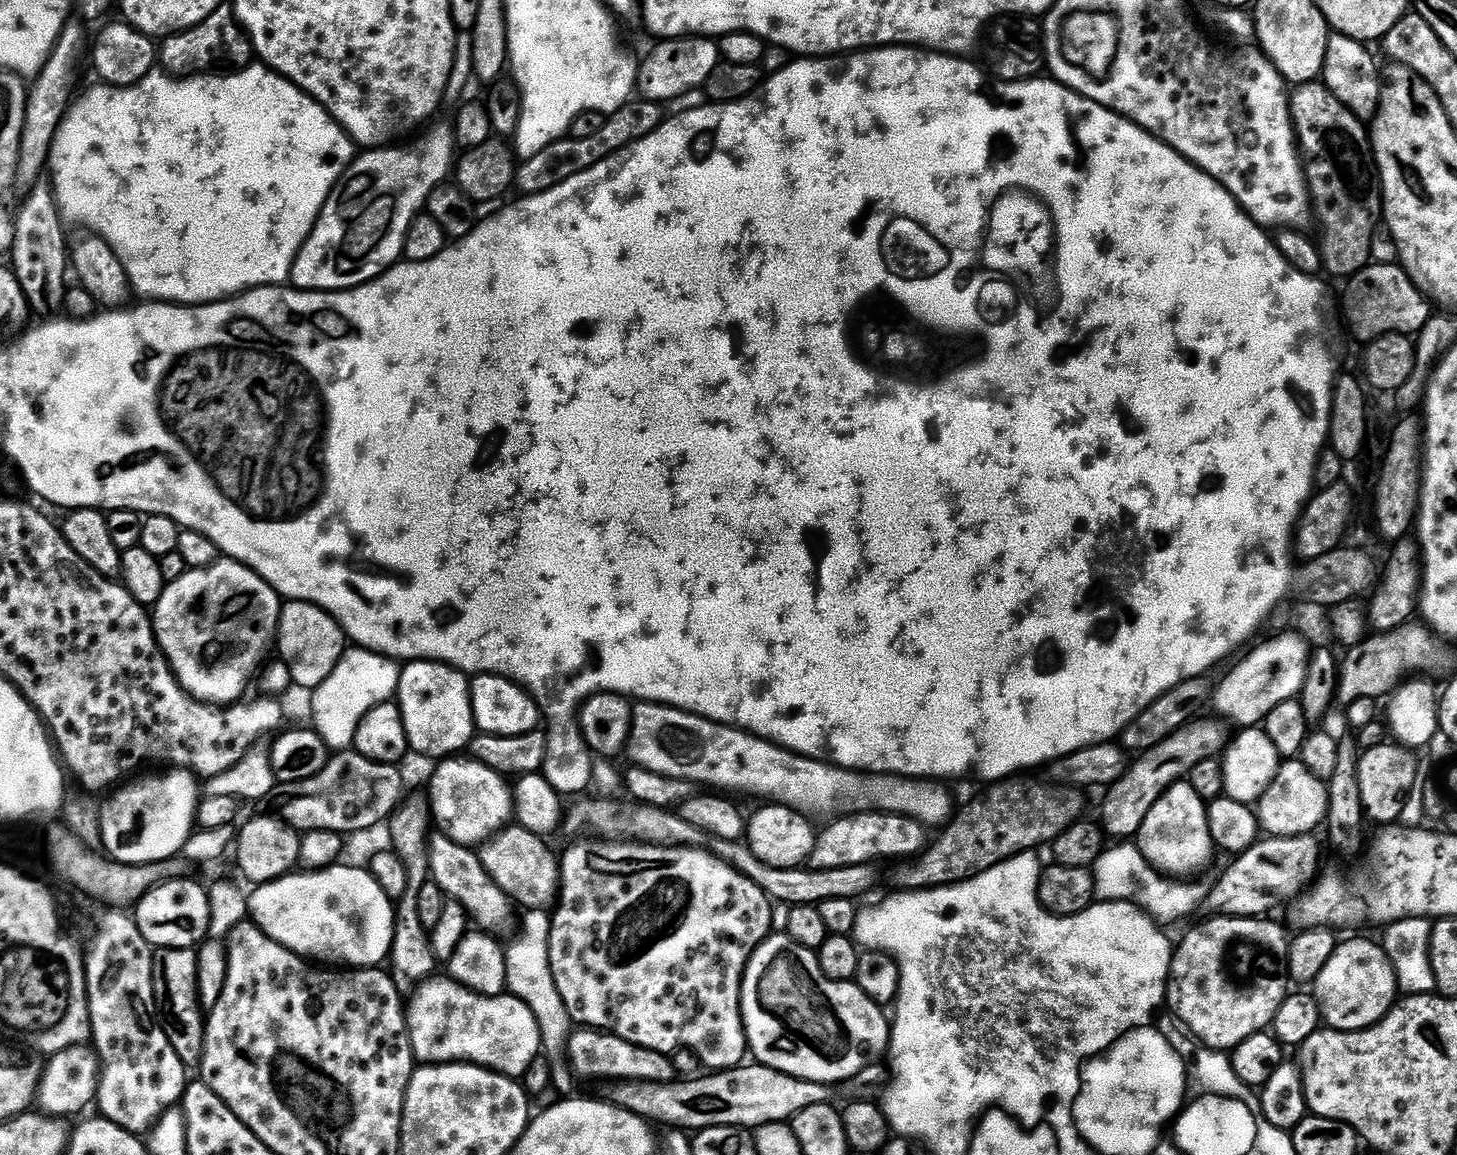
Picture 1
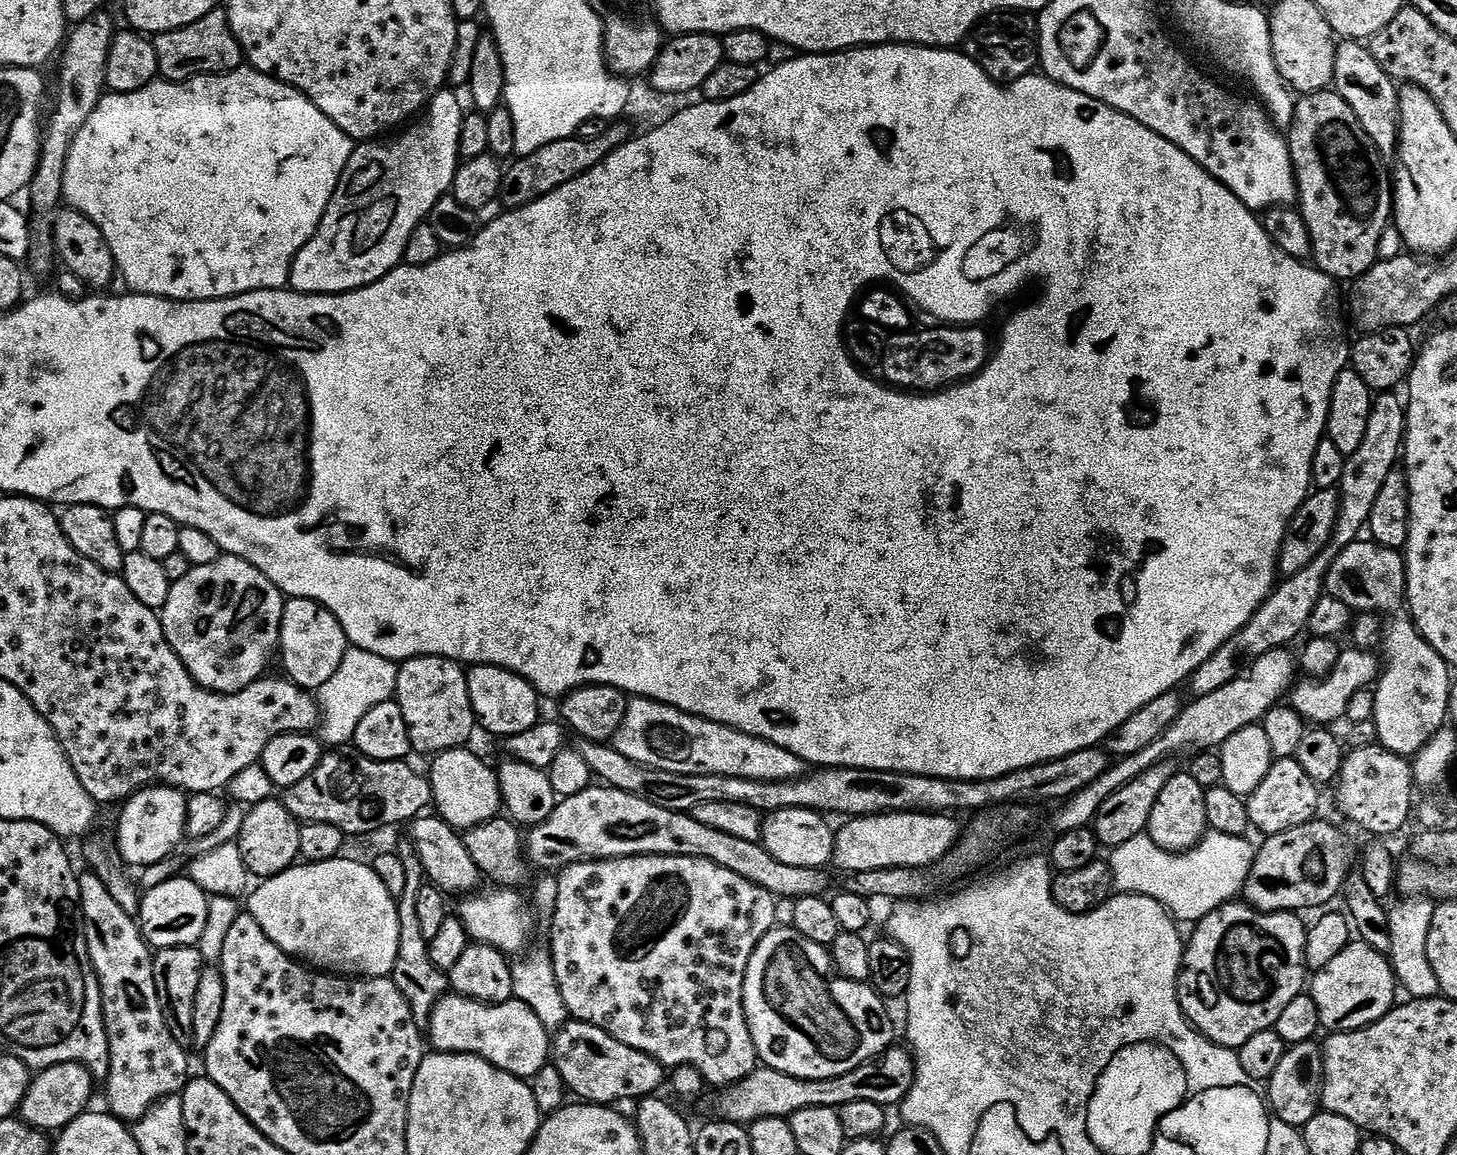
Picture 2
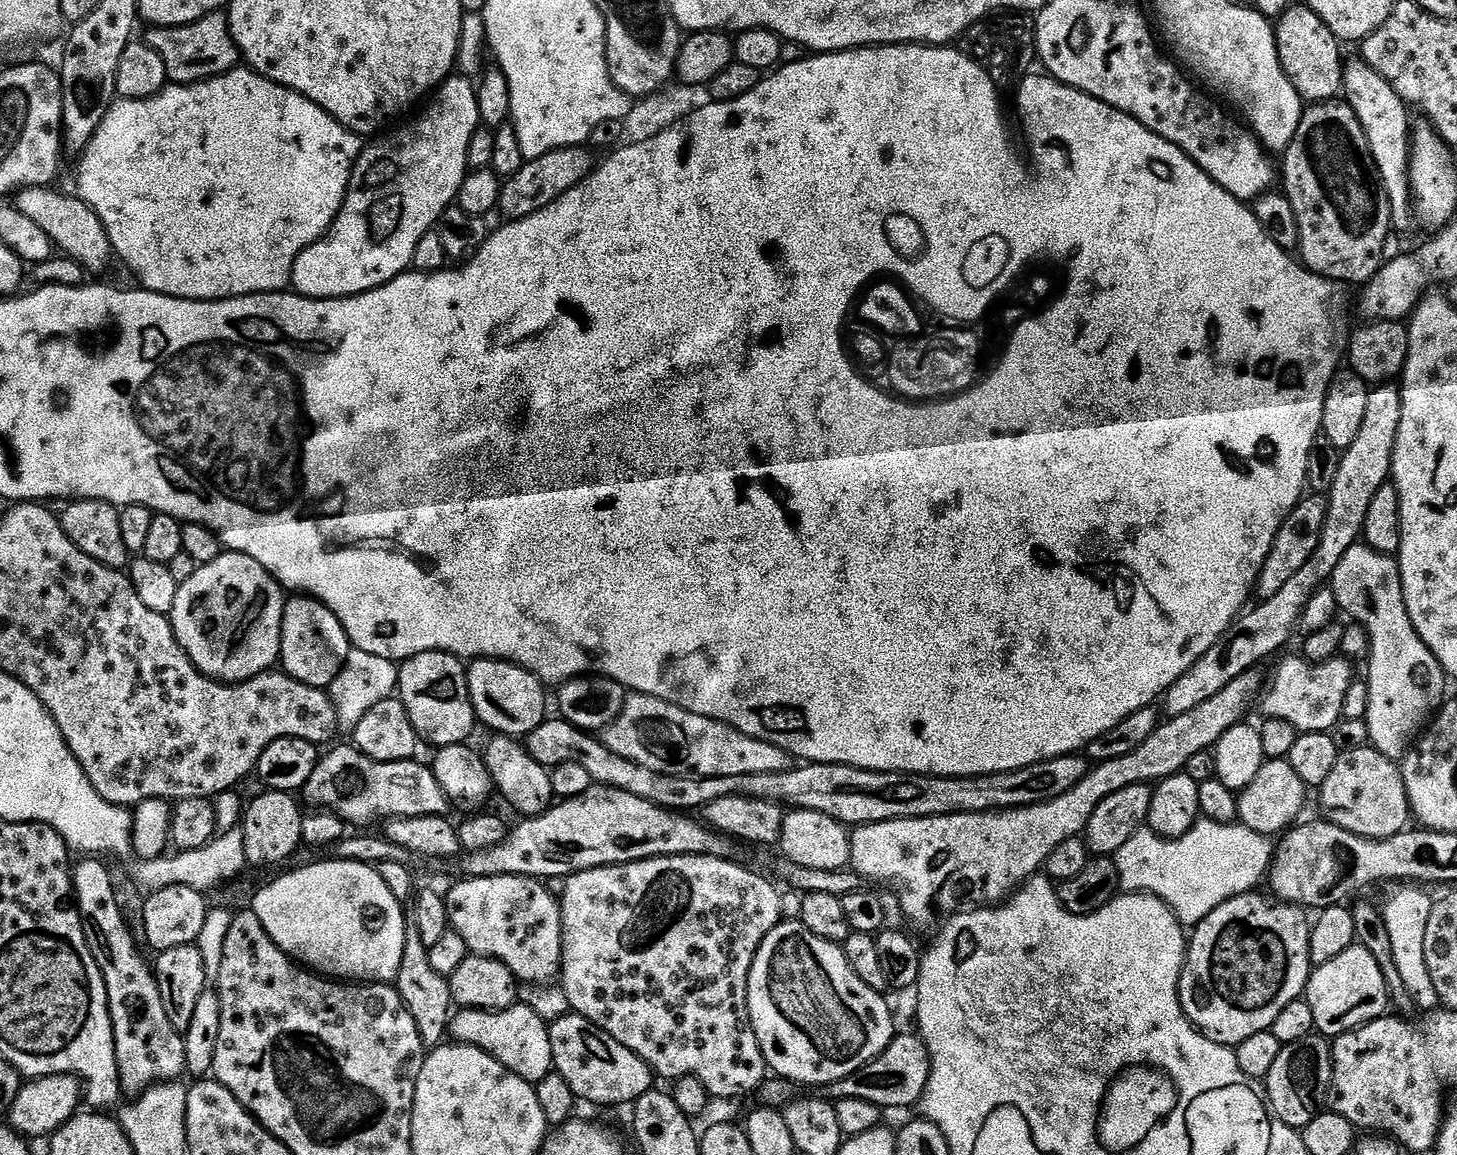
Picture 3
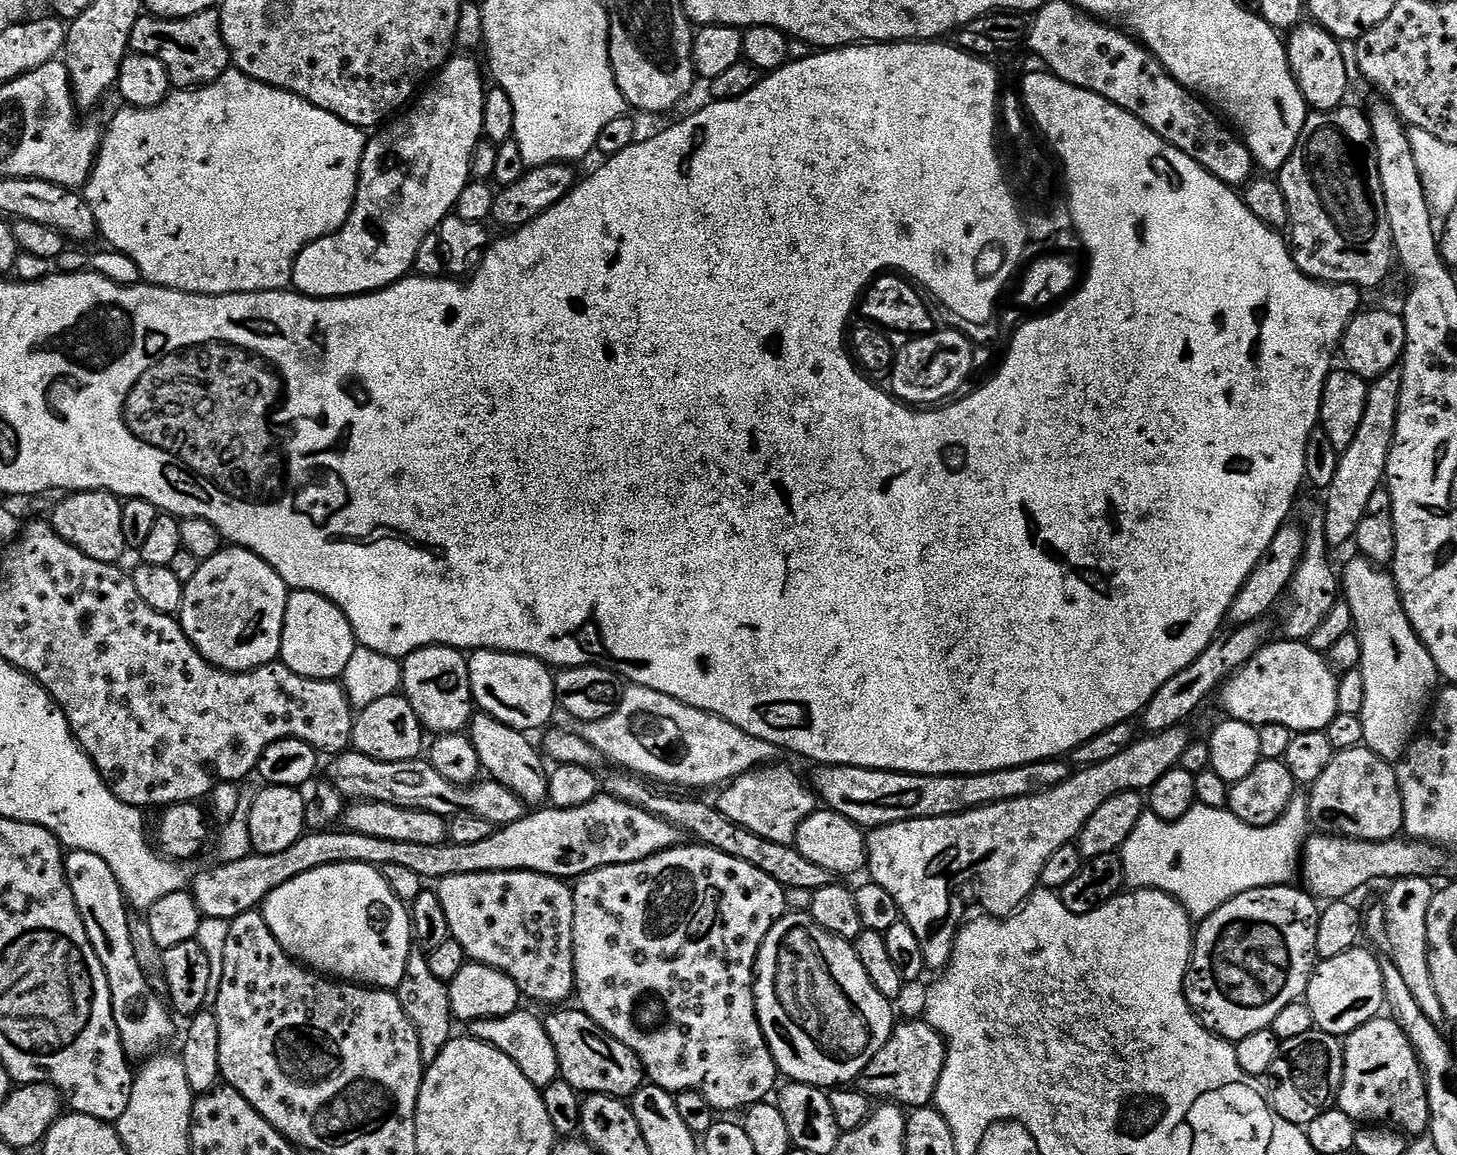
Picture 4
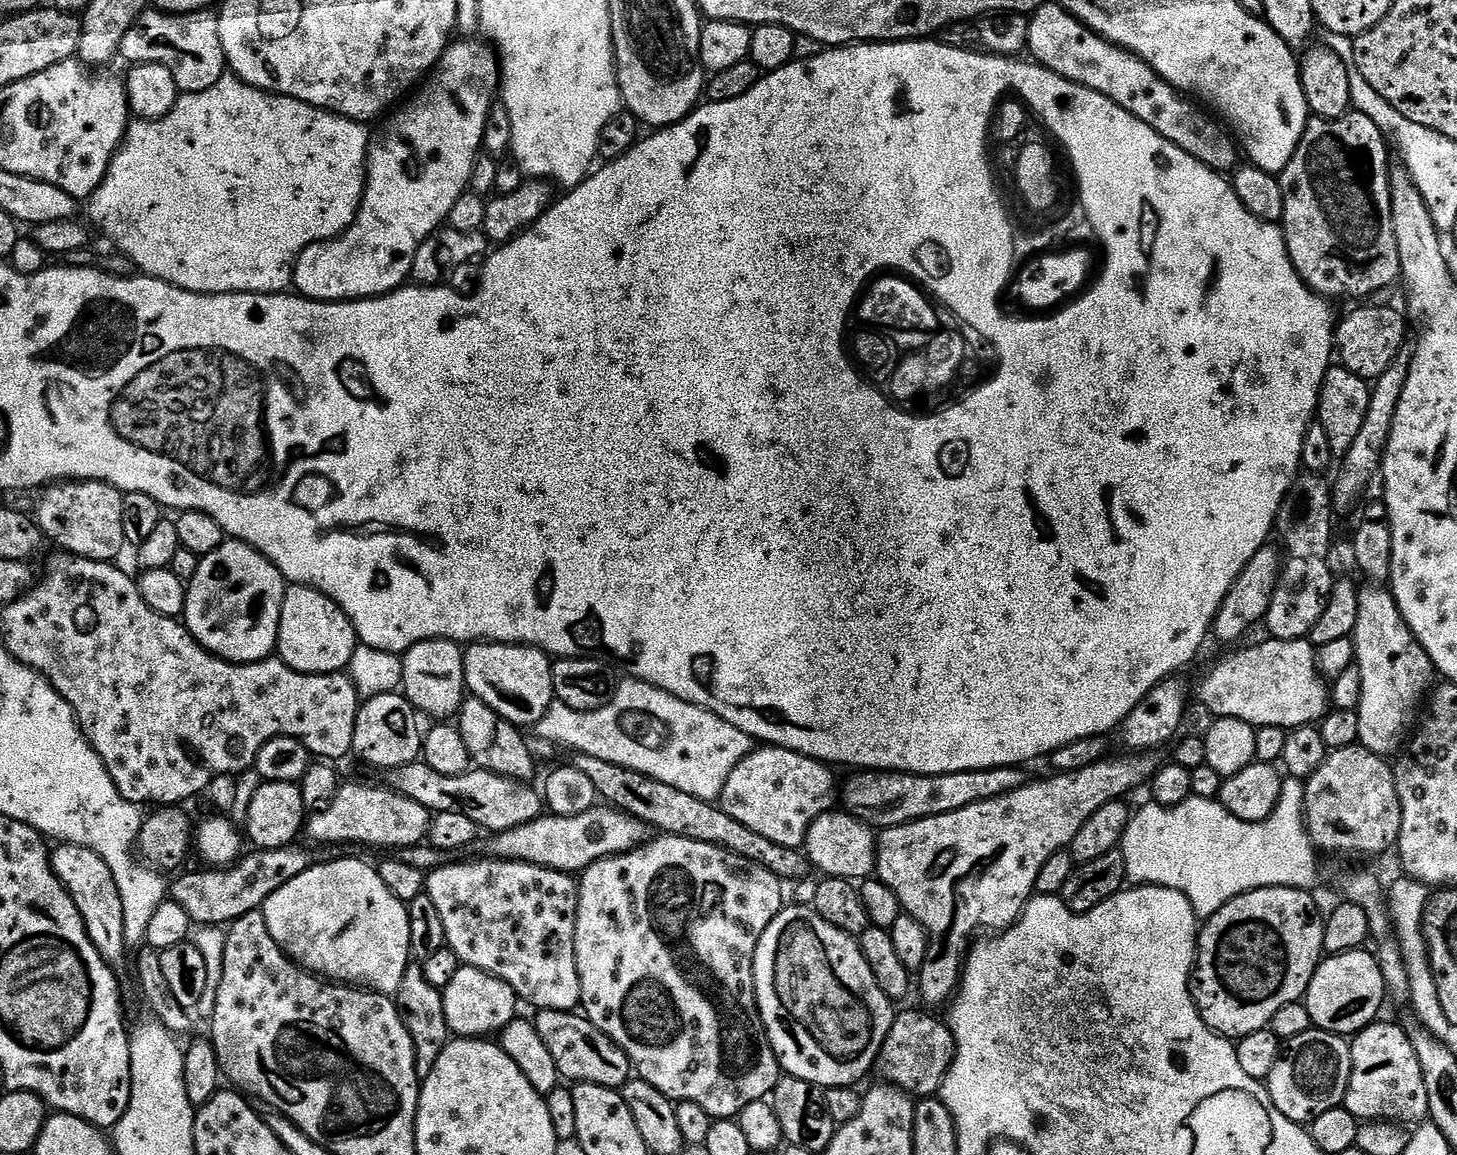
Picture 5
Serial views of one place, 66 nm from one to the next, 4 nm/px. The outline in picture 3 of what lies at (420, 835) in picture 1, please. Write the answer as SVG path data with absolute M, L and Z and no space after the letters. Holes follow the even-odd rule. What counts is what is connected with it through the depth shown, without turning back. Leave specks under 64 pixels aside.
M409 927L405 934L405 950L402 953L402 962L394 987L400 993L404 1005L410 1010L422 1042L426 1046L439 1046L445 1043L450 1032L450 1021L454 1015L448 977L438 974L438 970L430 966L428 948L422 946L422 938L418 938L418 930L414 927Z

